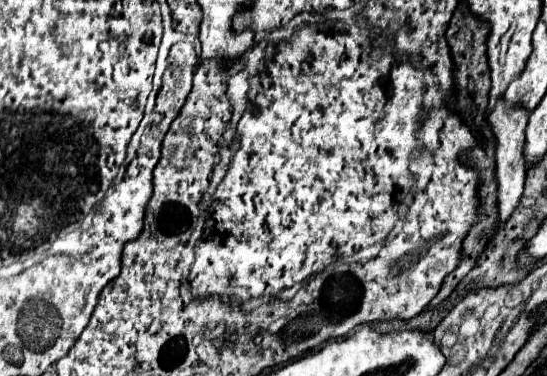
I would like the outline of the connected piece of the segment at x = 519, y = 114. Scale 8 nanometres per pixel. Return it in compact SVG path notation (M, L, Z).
M498 99L494 113L488 117L488 123L494 133L494 157L496 157L496 173L498 173L498 221L502 221L502 225L510 219L522 197L522 187L526 179L526 163L524 163L526 119L528 113L524 109L508 109L504 99Z

